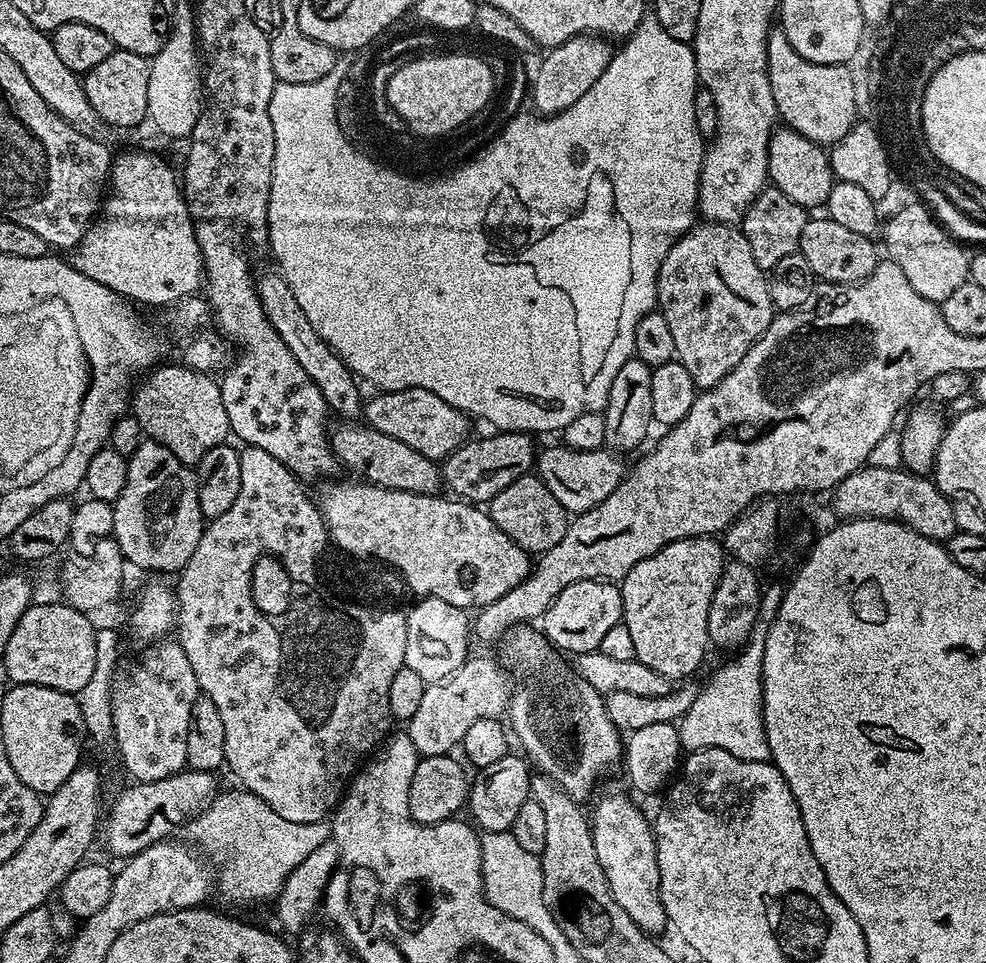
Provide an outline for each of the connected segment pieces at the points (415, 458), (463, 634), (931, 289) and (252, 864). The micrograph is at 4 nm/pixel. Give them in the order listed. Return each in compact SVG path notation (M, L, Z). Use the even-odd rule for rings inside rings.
M340 422L337 428L335 425L331 429L330 439L337 461L357 472L361 481L423 496L434 496L441 491L442 468L437 461L426 458L426 454L418 454L418 450L410 450L410 446L398 442L398 438L390 438L390 434L382 434L367 423Z
M425 596L417 600L407 609L406 615L406 658L404 667L414 670L418 678L426 682L441 680L458 666L462 666L470 655L468 636L470 640L470 616L465 609L450 606L450 602L442 602L442 598Z
M923 203L908 204L900 208L883 225L884 248L887 259L890 259L906 274L906 279L922 298L932 300L940 304L958 286L969 283L970 280L970 256L964 253L965 245L957 240L951 232L947 231L943 224L937 222L932 213Z
M247 790L221 791L186 825L187 839L197 849L212 855L220 867L214 884L220 896L232 904L248 904L251 900L275 901L284 879L312 850L332 839L328 820L318 822L286 822L278 818L262 798Z

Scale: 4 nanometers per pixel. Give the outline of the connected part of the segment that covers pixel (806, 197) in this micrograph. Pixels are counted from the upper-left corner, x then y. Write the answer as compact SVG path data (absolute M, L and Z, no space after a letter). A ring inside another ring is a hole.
M787 126L777 127L770 138L768 178L771 187L782 190L790 202L798 202L798 206L809 210L823 209L827 205L834 183L829 153L821 145Z

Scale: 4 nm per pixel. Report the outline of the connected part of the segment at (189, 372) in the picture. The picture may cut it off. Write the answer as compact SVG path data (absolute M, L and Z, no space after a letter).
M168 364L165 368L158 366L139 381L130 396L130 415L138 418L138 426L142 426L147 439L166 446L166 450L170 450L170 454L174 454L174 458L183 464L195 466L202 458L206 458L206 454L210 454L210 450L214 450L214 446L229 439L226 406L222 403L220 380L215 375L177 364Z

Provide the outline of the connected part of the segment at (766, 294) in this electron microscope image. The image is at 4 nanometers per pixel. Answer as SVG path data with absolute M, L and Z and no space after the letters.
M697 223L685 236L678 238L674 246L670 246L670 254L662 258L662 266L658 270L655 303L658 305L659 312L666 318L666 326L670 326L670 335L674 337L676 359L682 366L686 366L686 370L690 370L690 378L694 378L697 389L700 390L716 387L718 382L722 382L722 378L726 378L726 374L730 374L730 370L734 370L734 366L738 366L738 362L742 362L742 358L746 358L746 350L750 350L750 346L754 346L758 338L762 338L766 326L770 326L774 315L765 269L760 268L758 262L754 262L754 253L751 252L750 242L746 242L743 231L731 224Z

